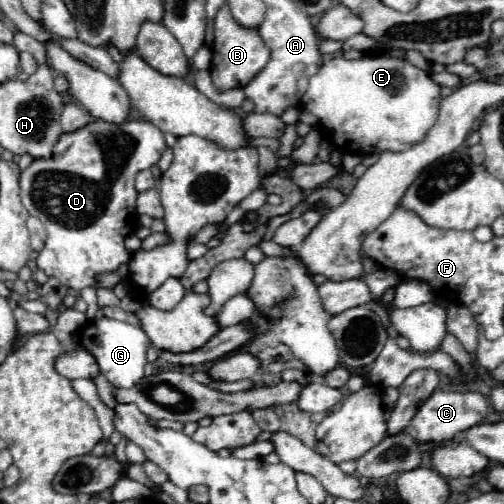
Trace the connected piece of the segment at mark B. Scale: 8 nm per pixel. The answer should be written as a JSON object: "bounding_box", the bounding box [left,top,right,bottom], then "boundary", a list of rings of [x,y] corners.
{"bounding_box":[210,6,270,90],"boundary":[[[222,6],[216,14],[216,22],[214,22],[214,62],[210,66],[210,74],[212,74],[212,82],[218,90],[230,90],[230,88],[244,88],[270,60],[270,50],[266,48],[266,44],[262,44],[262,38],[258,36],[258,30],[250,30],[244,28],[240,24],[234,22],[230,8]]]}

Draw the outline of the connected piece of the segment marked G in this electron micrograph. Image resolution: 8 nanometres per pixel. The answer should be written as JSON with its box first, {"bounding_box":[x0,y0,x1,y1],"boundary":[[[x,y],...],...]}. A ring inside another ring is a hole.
{"bounding_box":[80,318,150,388],"boundary":[[[110,318],[92,320],[80,334],[80,346],[96,358],[100,372],[108,378],[112,386],[132,388],[134,384],[138,384],[138,380],[142,380],[146,366],[146,350],[150,348],[150,340],[140,326],[132,326]]]}

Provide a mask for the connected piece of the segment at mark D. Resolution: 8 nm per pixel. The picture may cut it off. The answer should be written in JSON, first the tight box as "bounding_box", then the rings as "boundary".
{"bounding_box":[20,120,164,290],"boundary":[[[96,120],[76,132],[62,134],[50,160],[34,160],[20,174],[20,196],[24,208],[32,216],[40,218],[48,232],[44,250],[36,258],[38,268],[44,270],[46,276],[58,278],[64,286],[82,290],[86,286],[94,286],[96,274],[112,272],[120,264],[128,262],[130,254],[124,248],[124,238],[138,226],[138,220],[134,220],[134,202],[138,196],[134,190],[134,178],[140,170],[148,170],[158,164],[164,150],[164,134],[148,120],[128,120],[124,124],[108,124],[104,120]]]}

